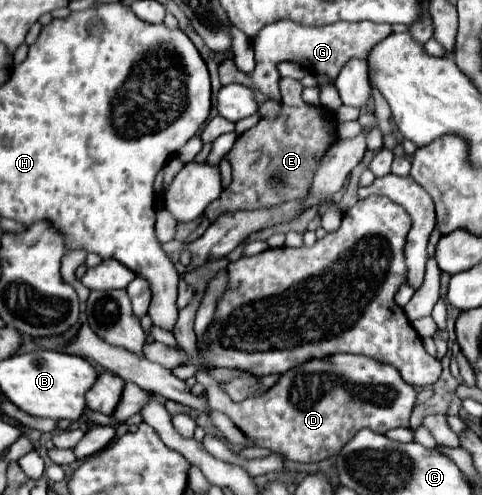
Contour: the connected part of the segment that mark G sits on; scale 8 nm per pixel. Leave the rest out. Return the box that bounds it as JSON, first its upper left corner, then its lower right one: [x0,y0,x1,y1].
[250,22,392,102]

